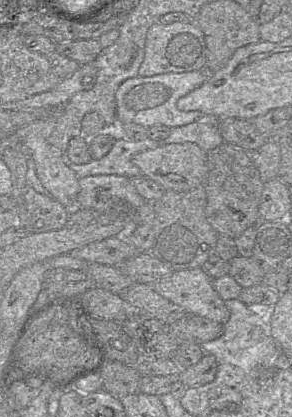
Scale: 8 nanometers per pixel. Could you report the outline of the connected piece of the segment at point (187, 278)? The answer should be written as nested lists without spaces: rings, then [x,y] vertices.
[[[201,268],[175,270],[152,286],[158,294],[182,307],[187,314],[196,314],[221,324],[229,319],[225,301]]]

